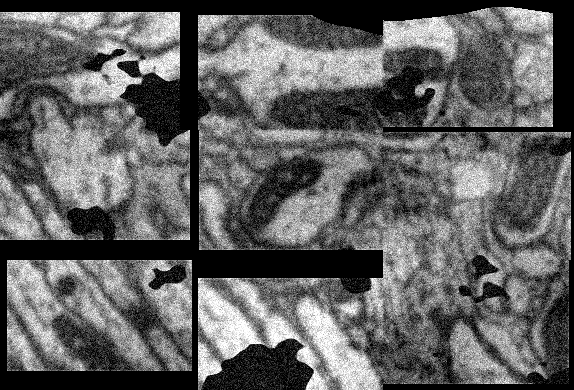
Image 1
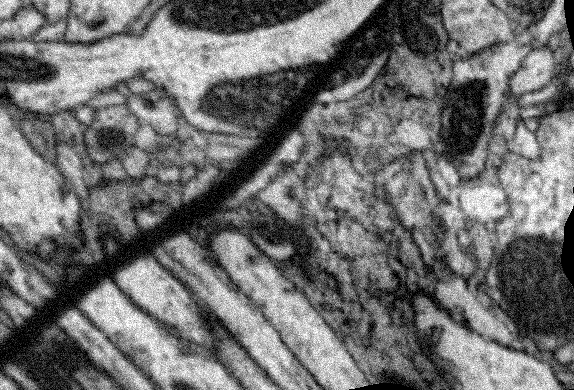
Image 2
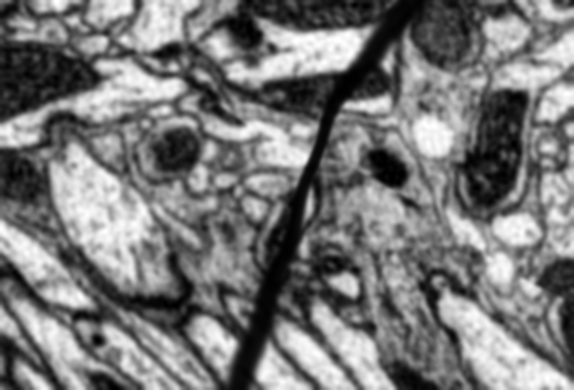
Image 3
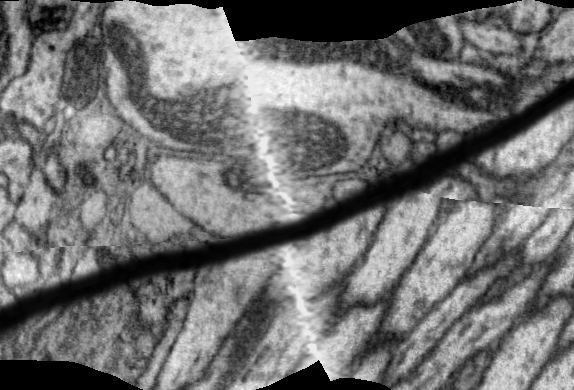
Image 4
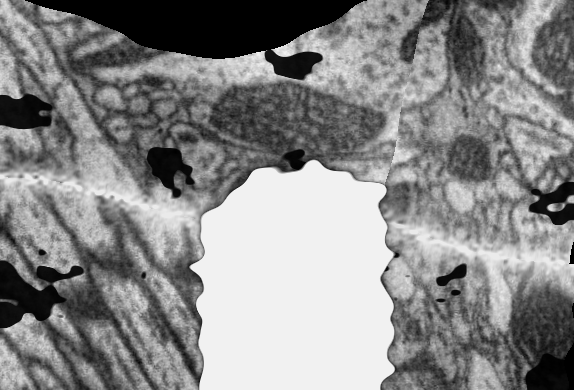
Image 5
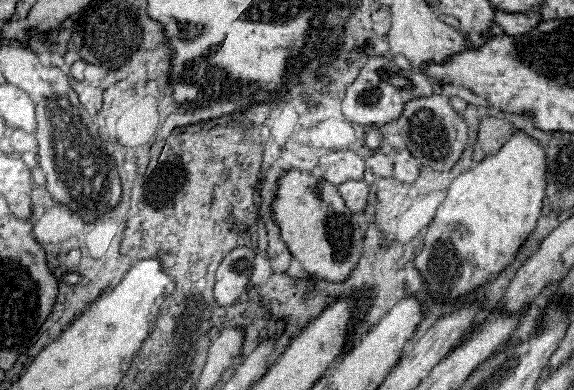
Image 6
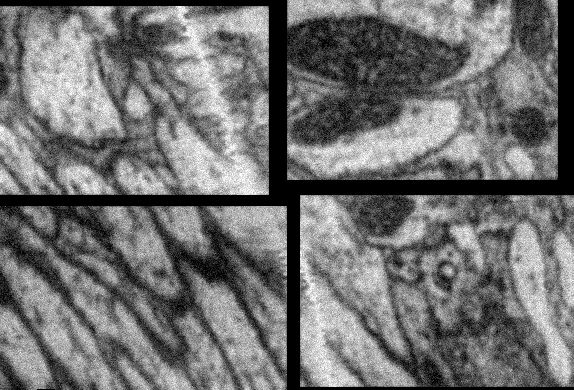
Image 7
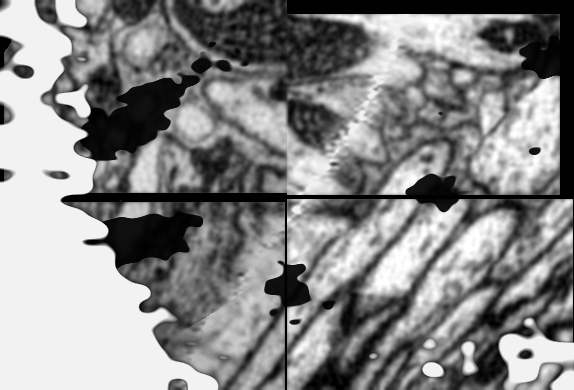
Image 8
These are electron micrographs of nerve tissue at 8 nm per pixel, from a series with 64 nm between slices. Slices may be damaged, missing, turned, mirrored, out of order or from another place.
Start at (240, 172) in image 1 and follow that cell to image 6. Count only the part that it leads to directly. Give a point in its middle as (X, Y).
(354, 193)

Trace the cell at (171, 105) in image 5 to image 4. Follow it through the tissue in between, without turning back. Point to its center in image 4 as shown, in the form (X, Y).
(396, 149)

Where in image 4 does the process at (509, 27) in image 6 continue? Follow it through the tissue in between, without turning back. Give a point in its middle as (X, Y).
(492, 36)

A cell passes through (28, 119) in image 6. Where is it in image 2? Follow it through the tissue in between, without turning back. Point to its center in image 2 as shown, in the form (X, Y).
(539, 71)

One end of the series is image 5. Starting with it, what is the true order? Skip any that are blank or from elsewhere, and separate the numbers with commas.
5, 7, 4, 8, 2, 1, 3, 6

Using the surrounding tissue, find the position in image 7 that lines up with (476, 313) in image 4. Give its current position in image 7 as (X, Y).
(107, 296)

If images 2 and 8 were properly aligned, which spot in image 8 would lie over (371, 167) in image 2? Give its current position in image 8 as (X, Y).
(193, 134)

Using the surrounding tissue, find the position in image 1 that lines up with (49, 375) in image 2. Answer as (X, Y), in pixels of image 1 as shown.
(108, 366)

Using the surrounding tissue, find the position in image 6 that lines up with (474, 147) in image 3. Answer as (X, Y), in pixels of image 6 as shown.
(92, 141)

